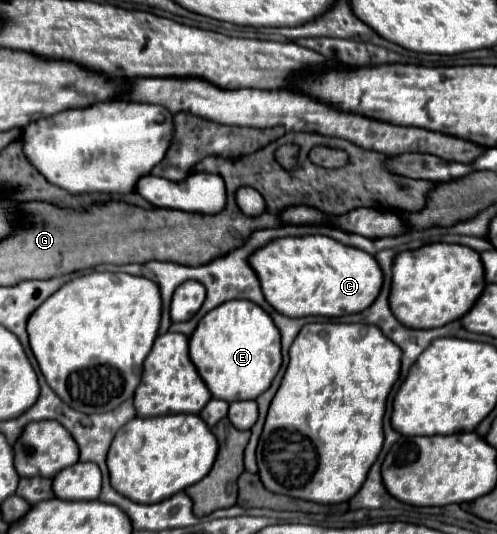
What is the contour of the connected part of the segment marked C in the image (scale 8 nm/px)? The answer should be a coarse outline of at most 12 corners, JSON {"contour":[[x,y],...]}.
{"contour":[[321,234],[255,250],[265,300],[289,318],[361,312],[383,272]]}

